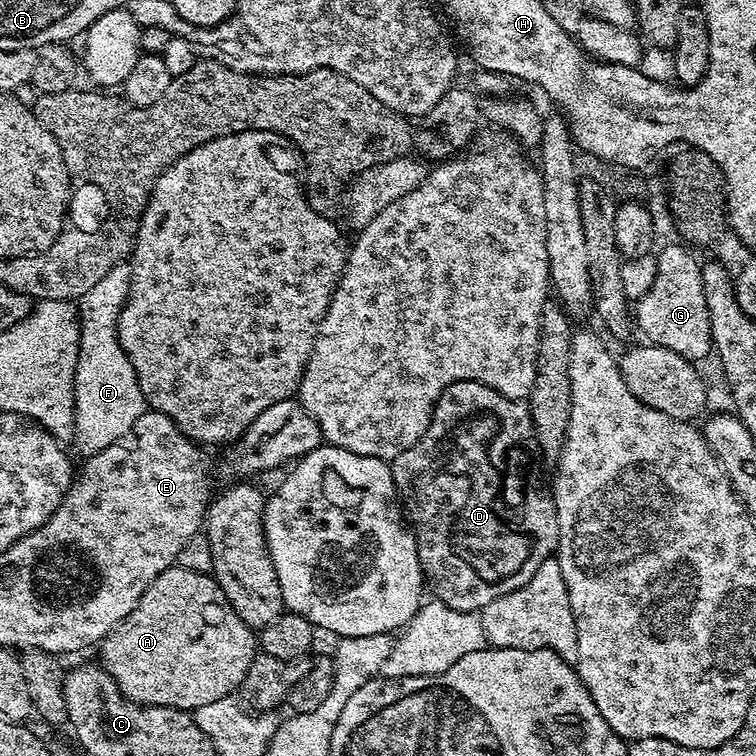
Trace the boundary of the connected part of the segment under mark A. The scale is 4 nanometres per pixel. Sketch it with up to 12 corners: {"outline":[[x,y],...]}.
{"outline":[[173,566],[100,651],[134,702],[233,695],[258,636],[215,575]]}

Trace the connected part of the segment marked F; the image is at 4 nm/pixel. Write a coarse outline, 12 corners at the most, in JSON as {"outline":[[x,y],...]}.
{"outline":[[132,265],[81,296],[74,374],[81,457],[146,411],[117,328]]}

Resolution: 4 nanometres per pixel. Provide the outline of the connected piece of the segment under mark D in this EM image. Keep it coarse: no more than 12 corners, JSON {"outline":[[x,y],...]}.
{"outline":[[441,394],[390,463],[439,599],[479,613],[559,549],[531,407]]}

